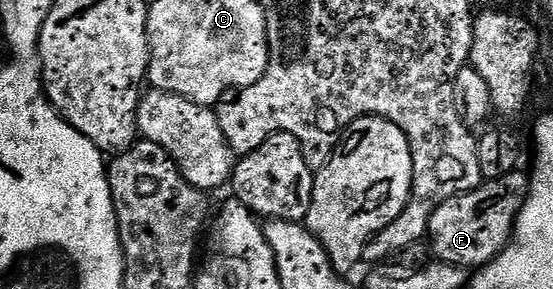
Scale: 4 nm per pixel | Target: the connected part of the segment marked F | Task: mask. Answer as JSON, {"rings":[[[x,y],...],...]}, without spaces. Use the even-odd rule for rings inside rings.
{"rings":[[[524,169],[512,170],[502,178],[482,181],[475,190],[467,190],[437,204],[429,221],[427,241],[436,261],[480,268],[498,258],[509,245],[513,227],[529,194],[530,175]]]}

